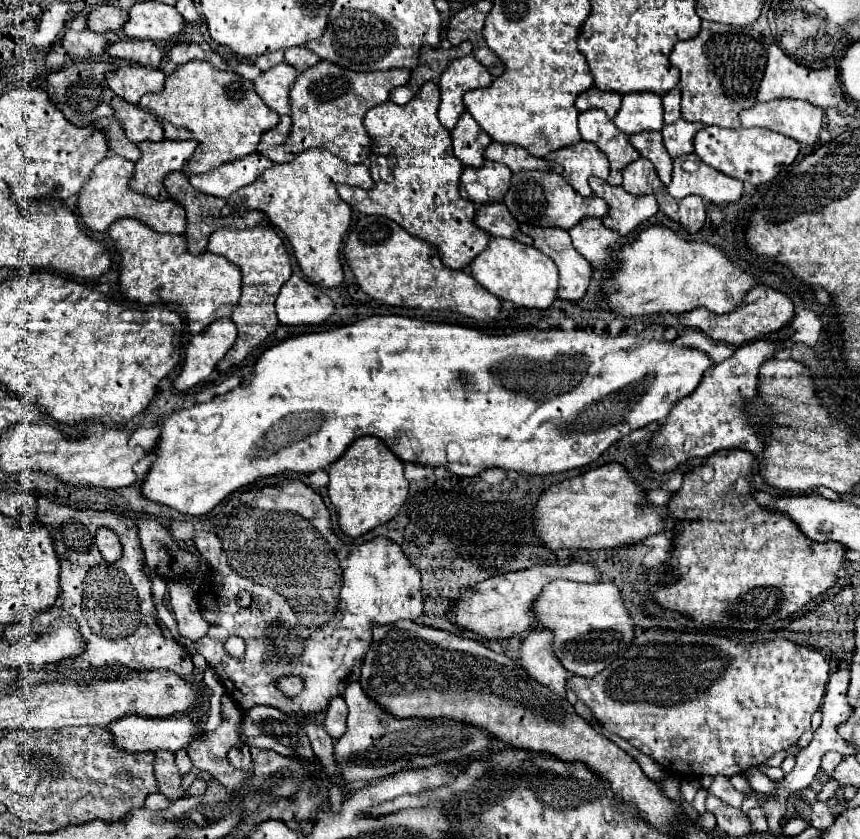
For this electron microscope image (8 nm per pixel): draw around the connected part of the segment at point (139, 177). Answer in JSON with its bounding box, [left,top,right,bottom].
[129,139,197,201]

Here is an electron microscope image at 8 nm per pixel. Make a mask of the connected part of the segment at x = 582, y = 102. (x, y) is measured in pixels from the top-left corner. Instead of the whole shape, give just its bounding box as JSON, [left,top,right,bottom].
[575,87,621,119]

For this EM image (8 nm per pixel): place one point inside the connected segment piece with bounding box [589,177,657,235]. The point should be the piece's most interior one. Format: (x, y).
(626, 213)

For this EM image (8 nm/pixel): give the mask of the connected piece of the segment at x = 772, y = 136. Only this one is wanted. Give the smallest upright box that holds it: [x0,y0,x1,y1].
[695,127,799,185]

